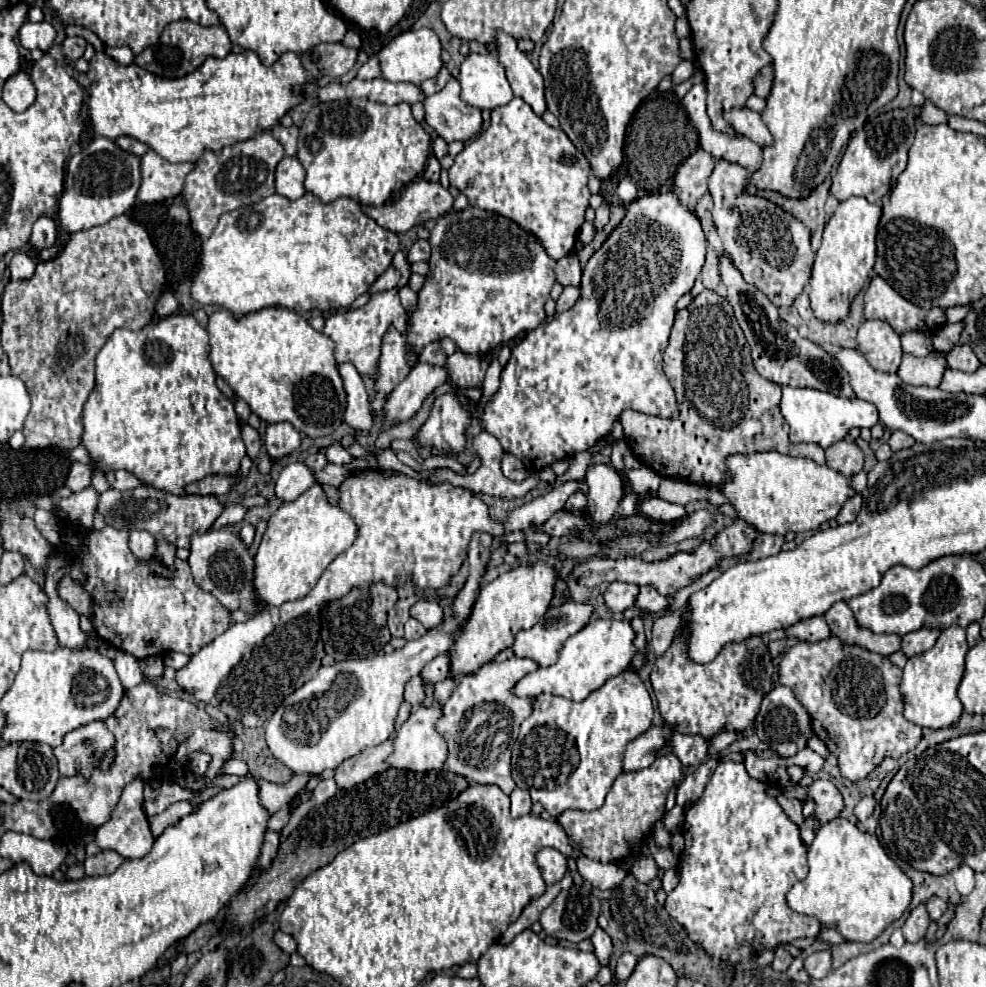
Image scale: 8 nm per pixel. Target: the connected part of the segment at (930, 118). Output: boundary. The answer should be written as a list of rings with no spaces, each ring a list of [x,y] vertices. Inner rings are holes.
[[[926,102],[920,114],[916,116],[916,124],[944,124],[944,122],[946,122],[946,114],[930,102]]]

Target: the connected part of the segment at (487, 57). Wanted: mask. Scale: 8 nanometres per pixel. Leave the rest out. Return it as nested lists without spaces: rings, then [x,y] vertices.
[[[468,54],[460,66],[458,82],[462,86],[462,100],[480,110],[494,110],[498,106],[508,104],[514,98],[506,74],[502,72],[502,64],[498,64],[498,56],[494,54]]]

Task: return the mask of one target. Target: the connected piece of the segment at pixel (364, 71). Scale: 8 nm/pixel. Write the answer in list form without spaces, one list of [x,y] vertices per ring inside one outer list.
[[[372,56],[366,64],[362,64],[358,74],[356,74],[358,80],[374,80],[374,78],[380,78],[380,76],[382,76],[382,72],[380,72],[380,64],[378,64],[376,56]]]

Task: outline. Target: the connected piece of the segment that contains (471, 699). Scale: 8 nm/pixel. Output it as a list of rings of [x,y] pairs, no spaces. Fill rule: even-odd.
[[[514,656],[504,662],[490,662],[460,680],[450,700],[442,706],[444,716],[436,724],[436,730],[448,742],[450,772],[478,784],[494,784],[504,794],[514,790],[516,784],[510,776],[510,744],[516,740],[522,720],[530,716],[534,698],[518,698],[512,690],[522,676],[538,668],[534,660]]]

